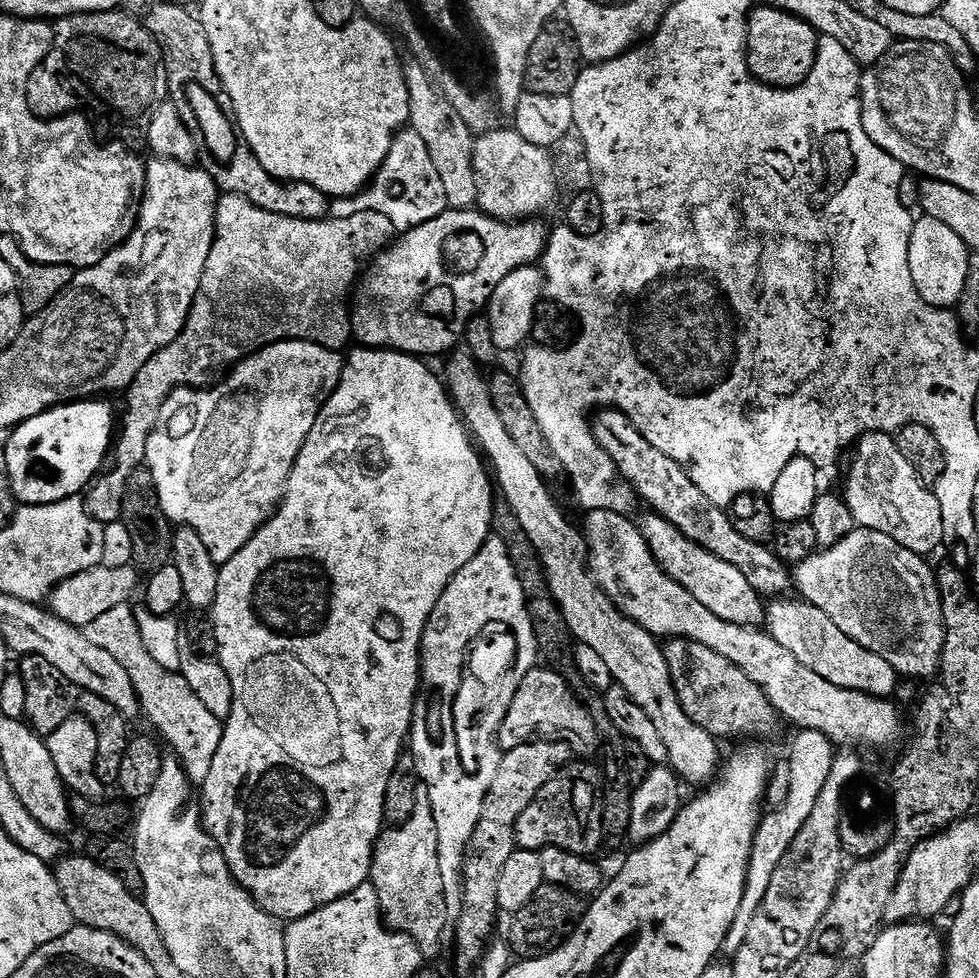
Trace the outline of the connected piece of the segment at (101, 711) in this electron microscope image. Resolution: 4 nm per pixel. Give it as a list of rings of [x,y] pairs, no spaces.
[[[26,656],[19,661],[18,674],[26,686],[26,720],[36,733],[47,738],[62,722],[72,720],[76,716],[89,720],[98,734],[98,758],[96,773],[105,786],[116,784],[118,770],[122,770],[122,757],[126,755],[126,746],[130,739],[129,721],[106,698],[98,698],[98,694],[90,694],[82,686],[74,686],[62,670],[50,666],[46,658],[41,656]]]

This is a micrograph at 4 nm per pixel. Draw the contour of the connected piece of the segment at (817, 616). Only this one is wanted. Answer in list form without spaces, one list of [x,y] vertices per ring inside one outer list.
[[[776,598],[766,608],[766,631],[778,642],[778,646],[786,646],[802,666],[810,666],[814,674],[826,678],[826,682],[834,682],[834,686],[842,686],[846,690],[858,690],[868,696],[881,698],[891,697],[896,688],[898,674],[886,658],[878,658],[870,650],[866,650],[854,638],[842,634],[830,618],[822,610],[805,602],[803,599]]]

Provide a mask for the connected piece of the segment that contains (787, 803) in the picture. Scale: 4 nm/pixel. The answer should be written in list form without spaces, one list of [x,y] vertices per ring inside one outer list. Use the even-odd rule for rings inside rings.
[[[800,730],[792,740],[792,749],[788,752],[786,763],[790,770],[790,790],[782,802],[782,806],[765,811],[760,817],[760,825],[752,853],[748,859],[746,886],[742,894],[742,906],[738,906],[738,914],[734,914],[734,922],[724,939],[722,949],[725,957],[731,958],[742,950],[742,942],[746,942],[746,934],[754,923],[754,914],[758,914],[758,906],[762,906],[762,898],[766,898],[766,890],[774,878],[774,870],[778,870],[778,862],[786,858],[786,850],[790,850],[790,842],[798,838],[798,830],[806,826],[806,818],[814,811],[818,802],[818,794],[822,794],[822,786],[826,786],[826,778],[830,778],[830,770],[836,761],[837,749],[830,738],[821,732]]]

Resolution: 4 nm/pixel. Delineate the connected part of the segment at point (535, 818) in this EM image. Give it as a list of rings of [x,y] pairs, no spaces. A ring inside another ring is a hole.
[[[595,763],[565,764],[560,773],[522,810],[516,823],[516,842],[525,852],[539,852],[542,848],[561,848],[579,856],[595,857],[600,844],[605,843],[602,830],[602,772]]]

